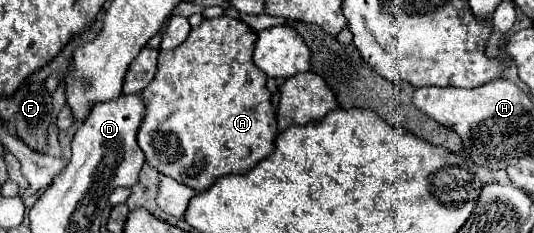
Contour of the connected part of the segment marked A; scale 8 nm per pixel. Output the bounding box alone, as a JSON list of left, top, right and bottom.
[137,16,279,192]

